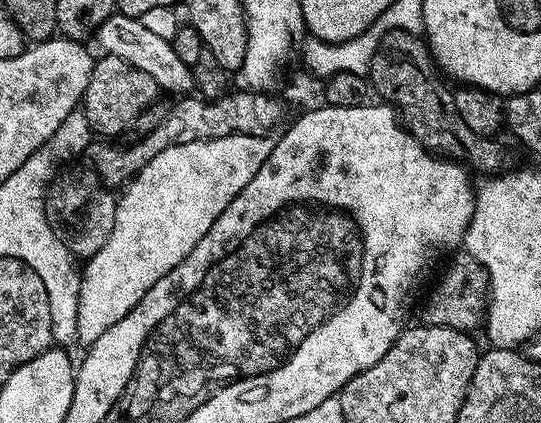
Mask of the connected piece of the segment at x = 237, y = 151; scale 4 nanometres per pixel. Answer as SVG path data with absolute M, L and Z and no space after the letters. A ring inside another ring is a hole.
M239 132L215 140L168 146L168 150L160 150L160 154L156 154L156 158L152 158L152 162L148 162L148 166L144 166L144 170L125 185L123 192L126 193L117 197L116 222L112 226L112 234L108 234L108 242L104 242L97 254L85 261L86 273L78 288L78 336L83 345L94 344L104 330L116 326L124 314L134 309L130 305L130 280L134 280L134 276L138 276L138 284L151 284L154 268L172 270L174 267L170 260L178 260L178 252L190 252L196 242L204 238L214 217L237 198L240 190L256 178L256 170L268 162L271 147L270 136L245 136ZM114 244L122 244L122 252L131 252L132 256L118 256L118 248L114 248Z

